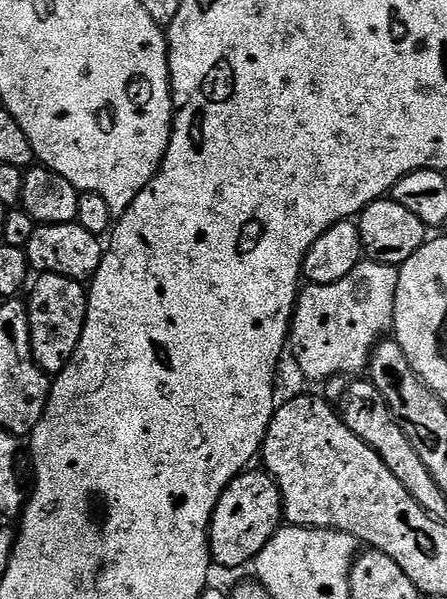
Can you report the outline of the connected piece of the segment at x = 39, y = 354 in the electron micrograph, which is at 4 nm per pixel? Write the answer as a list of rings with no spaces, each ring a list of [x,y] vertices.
[[[39,274],[30,287],[30,294],[31,298],[26,299],[26,304],[33,356],[44,372],[54,376],[67,367],[72,352],[81,340],[81,332],[87,319],[87,290],[84,283],[75,282],[71,278],[56,274]]]

